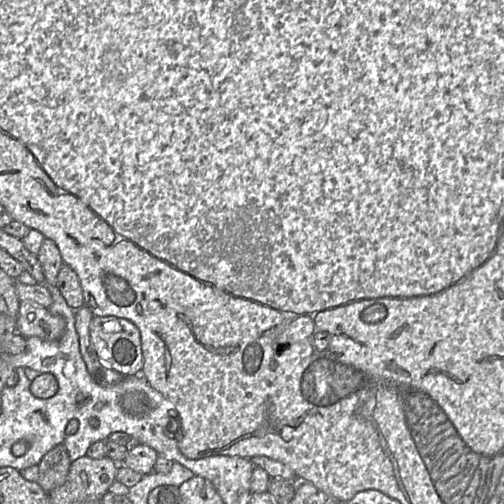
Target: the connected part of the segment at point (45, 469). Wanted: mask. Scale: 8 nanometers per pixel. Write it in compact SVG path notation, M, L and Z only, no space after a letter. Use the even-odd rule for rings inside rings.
M57 445L41 459L37 483L48 493L63 485L67 479L72 460L63 445Z

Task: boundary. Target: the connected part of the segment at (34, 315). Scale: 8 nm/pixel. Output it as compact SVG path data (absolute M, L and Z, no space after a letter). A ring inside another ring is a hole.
M20 301L17 330L24 338L36 336L46 341L57 341L63 336L65 329L64 317L52 314L48 308Z

